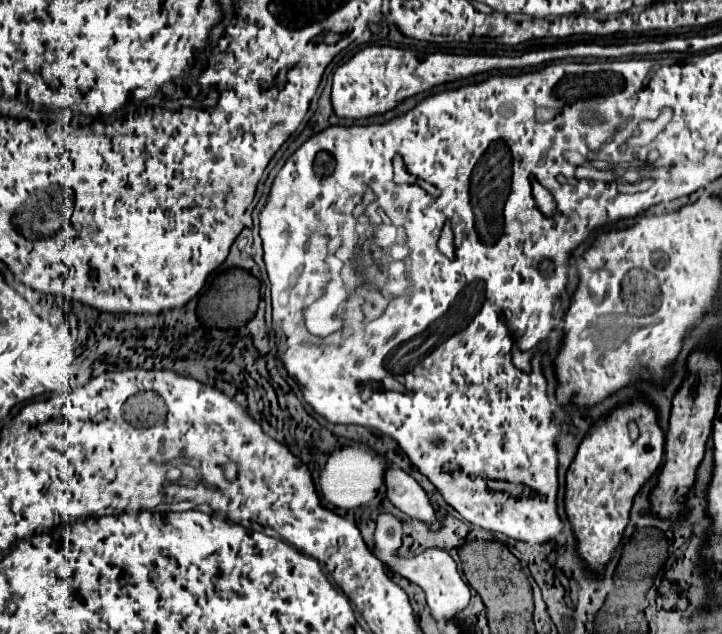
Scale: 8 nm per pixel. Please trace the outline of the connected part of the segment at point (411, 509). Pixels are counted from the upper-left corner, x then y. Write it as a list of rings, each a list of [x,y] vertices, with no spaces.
[[[398,468],[386,470],[386,494],[398,510],[402,510],[412,518],[422,520],[430,530],[442,528],[440,518],[428,500],[428,494],[404,470],[398,470]]]

